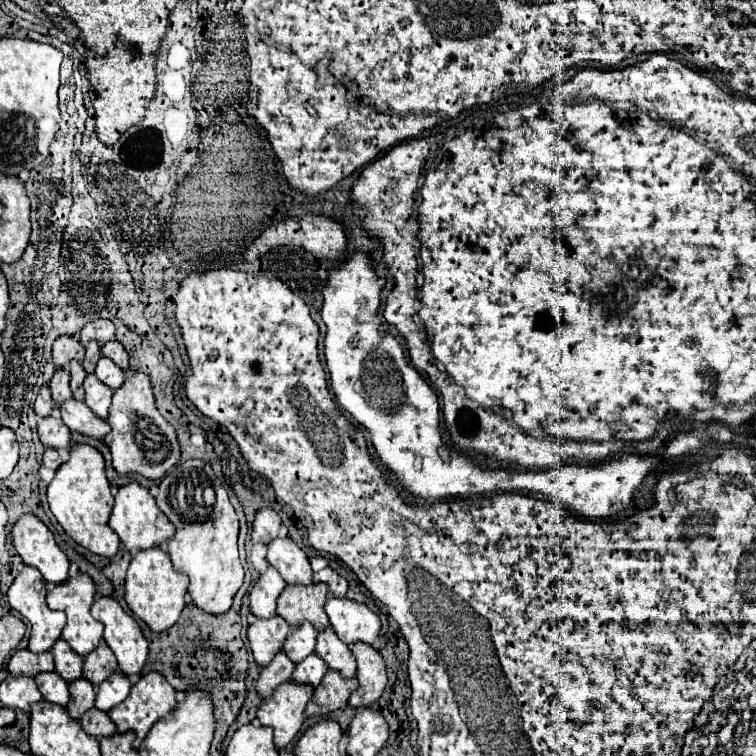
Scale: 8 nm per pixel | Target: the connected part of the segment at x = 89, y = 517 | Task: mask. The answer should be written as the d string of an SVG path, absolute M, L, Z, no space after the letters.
M73 446L69 462L55 472L47 488L47 500L53 516L73 542L103 558L113 558L119 552L119 538L107 524L113 508L113 494L105 476L105 460L95 448Z

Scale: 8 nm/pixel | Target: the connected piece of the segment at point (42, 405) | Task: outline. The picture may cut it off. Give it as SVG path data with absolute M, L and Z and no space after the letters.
M43 386L41 392L39 392L39 396L37 396L37 400L35 400L33 410L35 410L37 416L45 418L45 416L49 416L49 414L53 412L53 408L55 408L55 406L53 406L53 400L51 400L51 392L49 392L47 386Z

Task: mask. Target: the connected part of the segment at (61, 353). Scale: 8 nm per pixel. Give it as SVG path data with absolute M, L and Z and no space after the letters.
M61 336L53 344L53 364L57 368L65 368L71 360L81 362L83 356L85 356L85 348L81 346L81 342L77 342L77 336L75 338Z

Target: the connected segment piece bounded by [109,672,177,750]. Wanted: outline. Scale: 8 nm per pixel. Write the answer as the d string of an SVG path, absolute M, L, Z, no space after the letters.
M149 672L145 676L141 676L141 680L131 688L131 694L125 698L125 702L121 706L115 706L111 712L109 712L109 718L111 722L117 726L117 732L135 732L135 742L133 742L133 748L139 750L141 748L141 742L145 740L147 732L159 722L163 720L165 716L169 716L173 710L177 708L177 700L175 700L175 690L173 686L161 676L161 674L155 674L155 672Z

